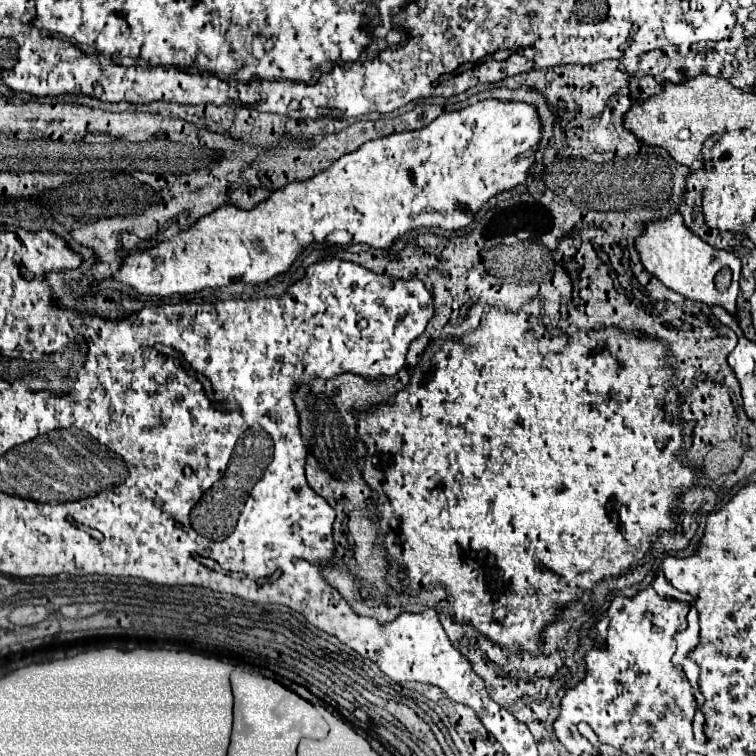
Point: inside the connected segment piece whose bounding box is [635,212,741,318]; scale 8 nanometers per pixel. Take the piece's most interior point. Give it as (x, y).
(682, 261)

